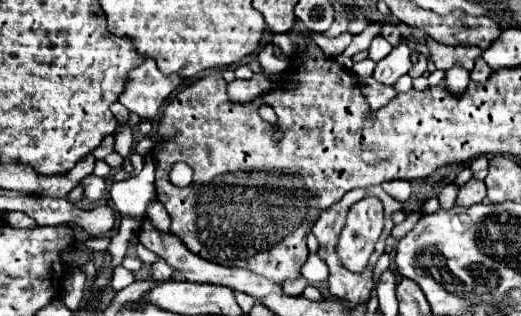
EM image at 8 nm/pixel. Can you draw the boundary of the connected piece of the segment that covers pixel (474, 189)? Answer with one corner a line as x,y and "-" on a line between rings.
469,179
469,181
459,189
457,205
461,205
461,207
471,207
471,205
483,203
483,199
485,199
485,185
483,185
483,181

